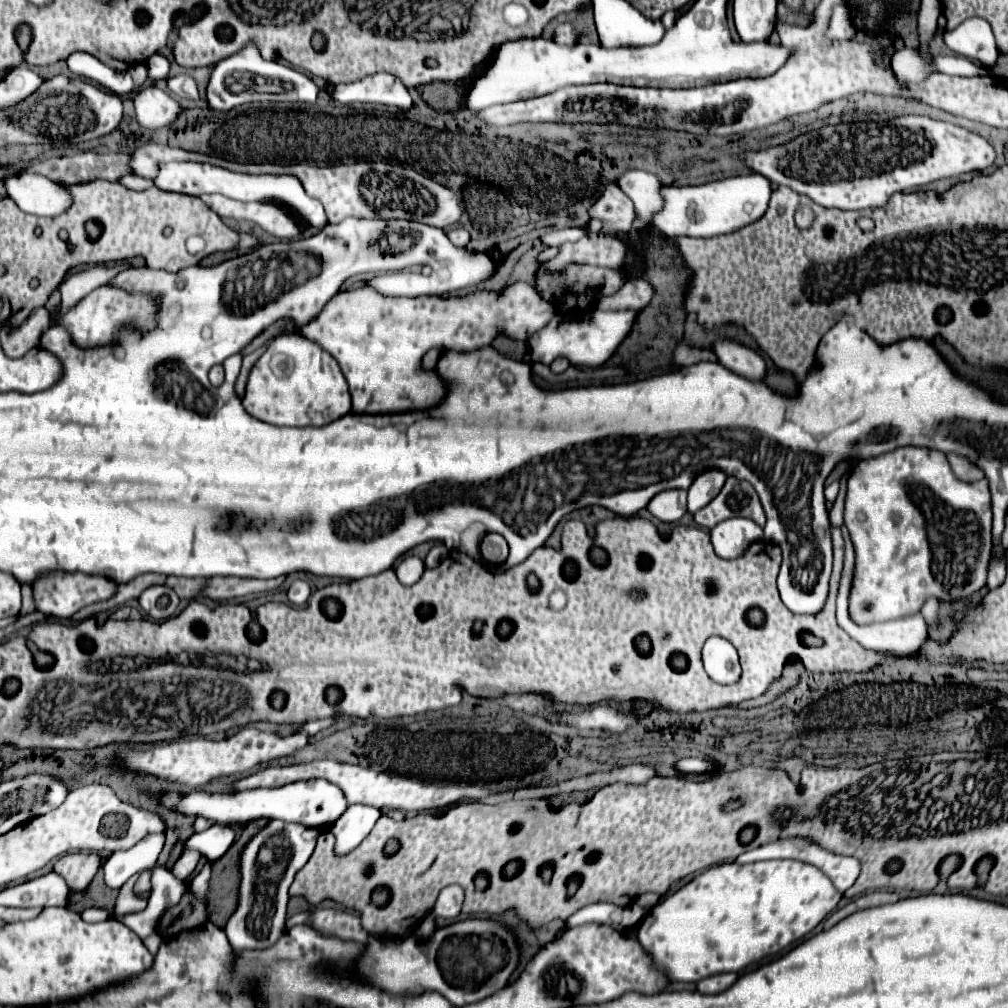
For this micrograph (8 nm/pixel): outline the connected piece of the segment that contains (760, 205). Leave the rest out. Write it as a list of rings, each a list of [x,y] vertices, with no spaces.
[[[762,175],[728,177],[704,185],[666,187],[662,191],[666,203],[664,209],[654,217],[654,227],[664,231],[668,237],[714,237],[732,233],[764,215],[770,193],[770,181]]]

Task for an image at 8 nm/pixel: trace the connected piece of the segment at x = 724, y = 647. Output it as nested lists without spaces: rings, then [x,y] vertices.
[[[710,637],[702,651],[704,669],[716,683],[734,683],[740,677],[740,663],[736,649],[722,637]]]

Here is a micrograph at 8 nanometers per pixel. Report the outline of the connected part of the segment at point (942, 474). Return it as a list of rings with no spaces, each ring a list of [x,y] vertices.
[[[902,447],[860,461],[848,477],[844,525],[856,549],[850,617],[858,625],[918,613],[928,597],[968,599],[986,585],[992,551],[988,481],[960,481],[940,451]]]

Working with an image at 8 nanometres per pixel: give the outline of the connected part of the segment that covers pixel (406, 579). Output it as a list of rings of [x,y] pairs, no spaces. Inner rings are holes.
[[[406,557],[406,559],[402,559],[398,563],[396,575],[398,575],[398,581],[402,585],[414,585],[422,577],[424,569],[426,569],[426,565],[424,565],[422,559],[418,559],[418,557]]]

